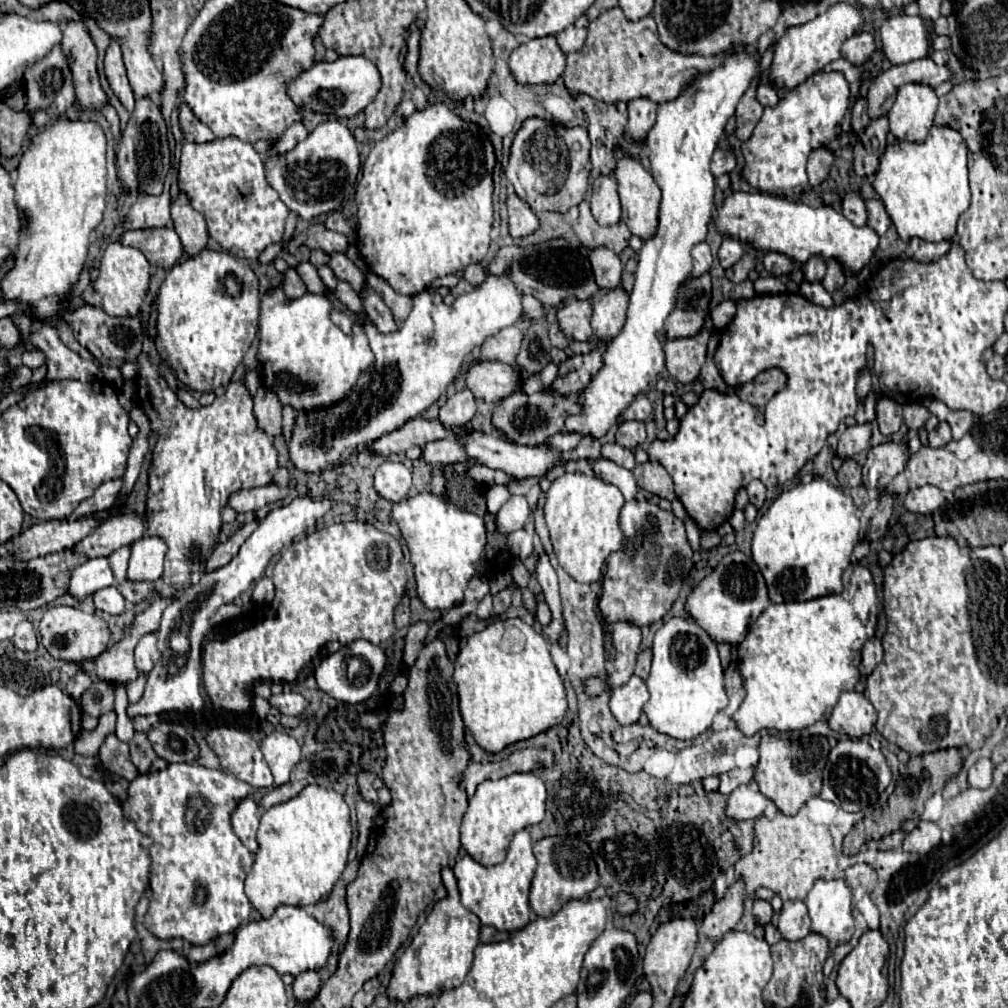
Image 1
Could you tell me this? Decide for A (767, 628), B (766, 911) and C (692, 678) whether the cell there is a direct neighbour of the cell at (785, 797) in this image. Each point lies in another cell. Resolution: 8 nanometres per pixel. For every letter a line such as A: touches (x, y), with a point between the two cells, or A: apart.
A: touches (809, 725)
B: apart
C: apart

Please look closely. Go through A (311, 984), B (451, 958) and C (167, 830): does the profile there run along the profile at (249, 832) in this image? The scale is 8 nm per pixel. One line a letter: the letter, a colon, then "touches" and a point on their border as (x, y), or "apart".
A: apart
B: apart
C: touches (233, 829)

